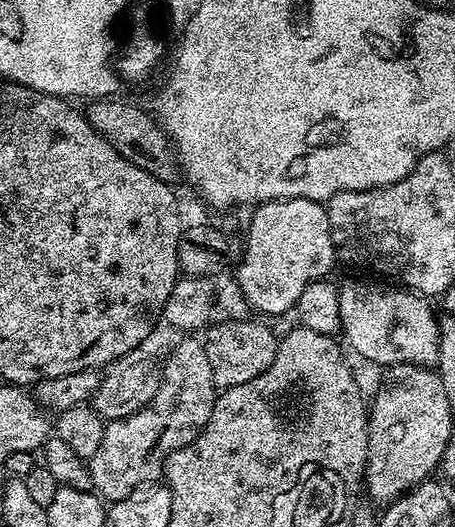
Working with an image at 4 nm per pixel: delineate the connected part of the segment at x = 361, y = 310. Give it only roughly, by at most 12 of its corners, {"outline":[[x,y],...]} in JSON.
{"outline":[[340,284],[346,339],[373,363],[436,364],[439,319],[400,286]]}

